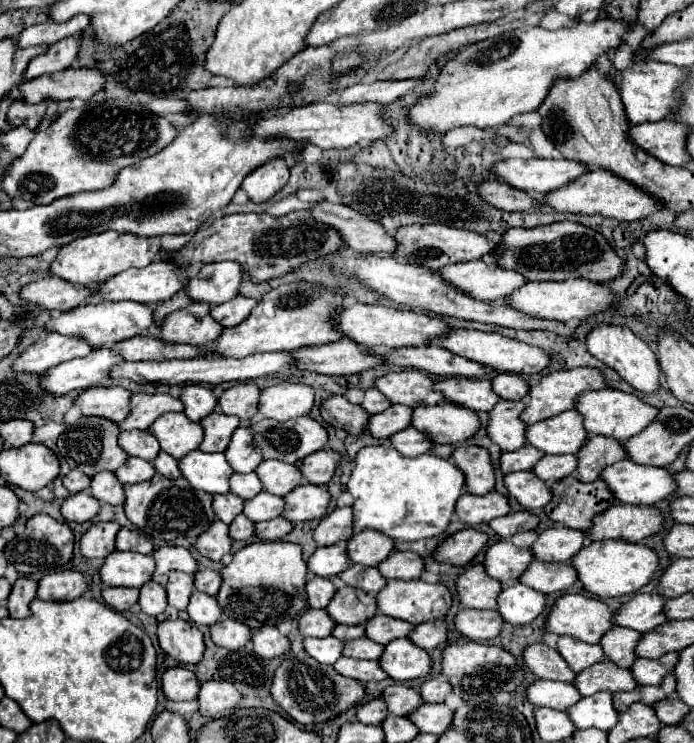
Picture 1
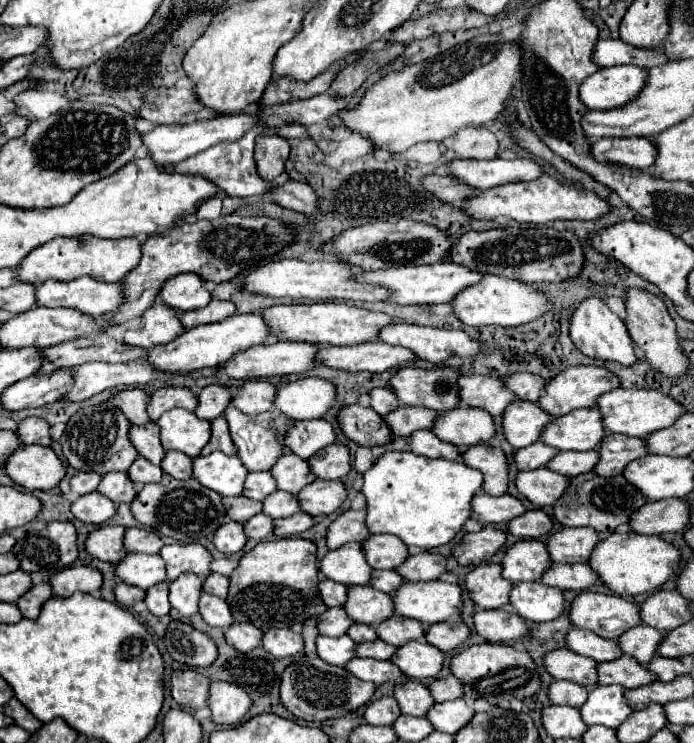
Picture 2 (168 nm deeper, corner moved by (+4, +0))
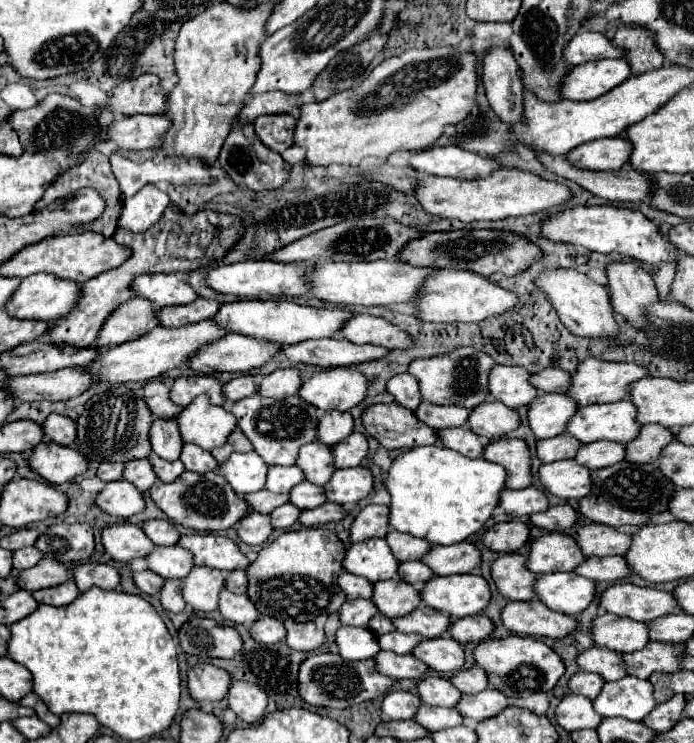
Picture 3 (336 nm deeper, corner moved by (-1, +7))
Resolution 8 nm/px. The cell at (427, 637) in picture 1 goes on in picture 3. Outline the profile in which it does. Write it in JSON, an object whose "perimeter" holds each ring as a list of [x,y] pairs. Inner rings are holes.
{"perimeter":[[[485,614],[453,620],[453,628],[449,628],[451,636],[461,644],[467,644],[467,642],[479,644],[487,640],[493,634],[493,630],[495,630],[495,624]]]}

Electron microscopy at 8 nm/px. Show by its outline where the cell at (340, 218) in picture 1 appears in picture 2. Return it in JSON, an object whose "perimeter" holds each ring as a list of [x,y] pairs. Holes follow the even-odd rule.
{"perimeter":[[[288,181],[284,185],[278,185],[274,189],[276,203],[282,205],[284,209],[292,209],[302,215],[314,215],[320,207],[320,199],[316,199],[316,191],[308,183],[300,181]]]}

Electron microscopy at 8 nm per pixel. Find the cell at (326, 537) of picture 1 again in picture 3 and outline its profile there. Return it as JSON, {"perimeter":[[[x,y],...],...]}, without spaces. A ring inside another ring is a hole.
{"perimeter":[[[369,504],[359,512],[351,526],[351,540],[363,542],[369,538],[385,538],[389,532],[389,506]]]}

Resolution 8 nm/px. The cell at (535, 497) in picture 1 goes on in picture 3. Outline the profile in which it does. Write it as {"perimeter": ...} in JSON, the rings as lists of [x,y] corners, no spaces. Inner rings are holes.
{"perimeter":[[[559,460],[539,468],[543,486],[565,500],[581,500],[591,492],[591,470],[575,460]]]}

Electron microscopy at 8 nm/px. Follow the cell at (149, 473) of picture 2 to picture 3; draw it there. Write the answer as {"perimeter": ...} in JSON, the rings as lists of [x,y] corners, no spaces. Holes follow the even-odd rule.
{"perimeter":[[[153,454],[153,456],[149,456],[149,462],[153,464],[159,480],[163,480],[163,482],[175,482],[185,472],[185,466],[183,466],[181,460],[167,462],[167,460],[159,458],[157,454]]]}

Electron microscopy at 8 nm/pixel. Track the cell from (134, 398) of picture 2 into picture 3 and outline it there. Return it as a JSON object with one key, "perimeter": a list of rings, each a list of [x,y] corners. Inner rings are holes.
{"perimeter":[[[149,382],[145,384],[145,394],[143,394],[149,410],[157,418],[175,418],[183,408],[171,402],[169,398],[169,386],[165,382]]]}

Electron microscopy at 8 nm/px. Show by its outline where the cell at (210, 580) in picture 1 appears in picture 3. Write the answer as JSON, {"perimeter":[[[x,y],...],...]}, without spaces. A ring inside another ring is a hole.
{"perimeter":[[[245,570],[231,572],[225,588],[231,590],[231,592],[235,592],[235,594],[245,594],[247,592],[247,572]]]}

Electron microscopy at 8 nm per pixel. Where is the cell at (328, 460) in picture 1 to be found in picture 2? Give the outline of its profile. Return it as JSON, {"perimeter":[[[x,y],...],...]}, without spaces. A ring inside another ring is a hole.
{"perimeter":[[[332,443],[332,445],[324,447],[322,451],[314,453],[308,459],[308,465],[310,465],[312,473],[318,479],[326,479],[326,481],[342,479],[350,471],[350,453],[348,453],[348,447],[342,445],[342,443]]]}

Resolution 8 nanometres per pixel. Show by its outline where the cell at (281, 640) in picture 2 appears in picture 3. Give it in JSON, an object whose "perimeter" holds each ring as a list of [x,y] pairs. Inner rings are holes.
{"perimeter":[[[287,620],[285,622],[287,628],[287,644],[291,648],[303,650],[303,652],[313,652],[325,646],[325,632],[323,628],[319,628],[315,622],[293,622]]]}

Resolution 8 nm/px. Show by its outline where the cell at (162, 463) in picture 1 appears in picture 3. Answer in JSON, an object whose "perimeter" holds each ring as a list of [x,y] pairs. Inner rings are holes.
{"perimeter":[[[185,444],[181,452],[181,462],[189,472],[197,474],[207,474],[219,466],[219,462],[211,456],[211,452],[195,446],[195,444]]]}

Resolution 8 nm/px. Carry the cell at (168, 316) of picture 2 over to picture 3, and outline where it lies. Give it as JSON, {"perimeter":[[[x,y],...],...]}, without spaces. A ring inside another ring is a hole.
{"perimeter":[[[129,298],[127,302],[123,302],[121,306],[117,306],[107,320],[101,326],[101,332],[95,340],[95,348],[107,348],[107,346],[115,346],[121,344],[125,340],[133,340],[137,336],[143,336],[145,332],[153,330],[157,324],[155,318],[155,310],[149,308],[149,304],[145,304],[145,300],[137,300],[137,298]]]}

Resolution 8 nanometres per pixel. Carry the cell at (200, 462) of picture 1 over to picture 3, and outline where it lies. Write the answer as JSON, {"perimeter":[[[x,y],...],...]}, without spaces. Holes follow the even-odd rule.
{"perimeter":[[[235,452],[225,464],[221,464],[219,472],[221,476],[225,476],[225,480],[237,494],[245,496],[265,488],[267,468],[269,466],[261,460],[257,452],[247,452],[247,454]]]}

